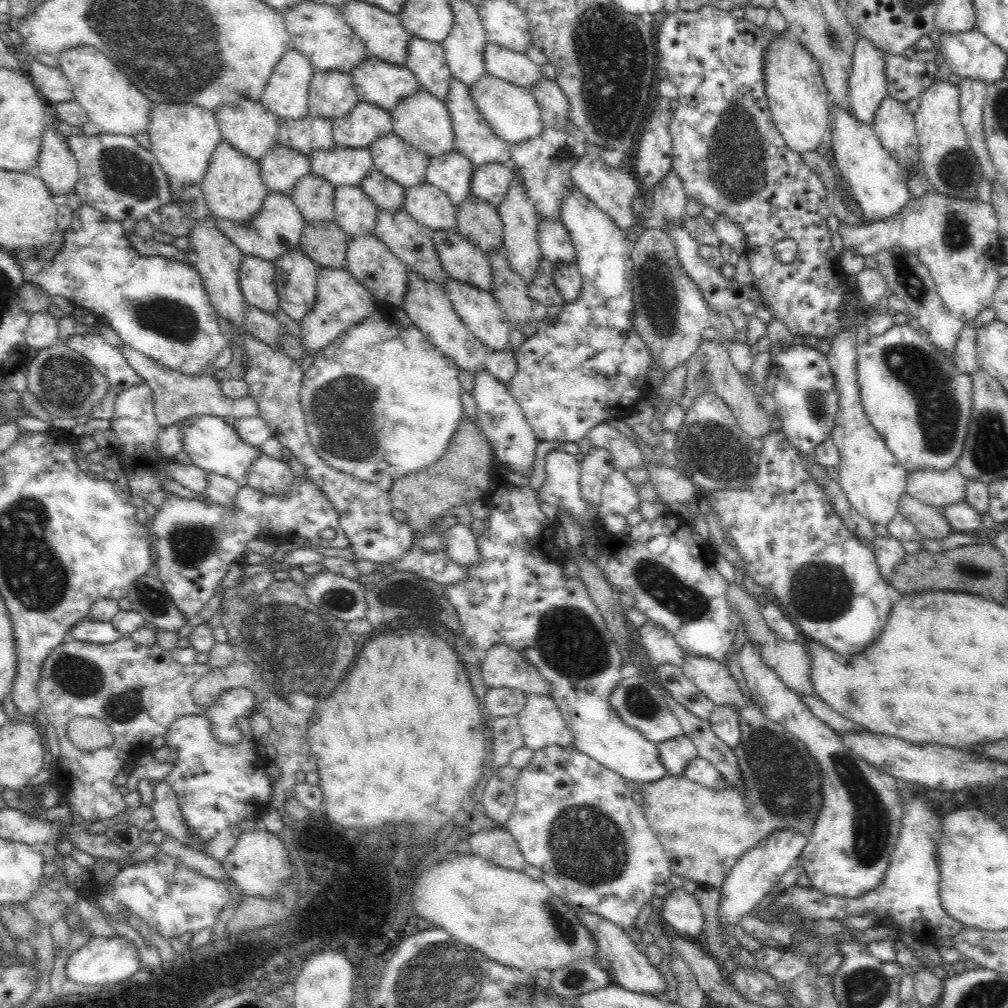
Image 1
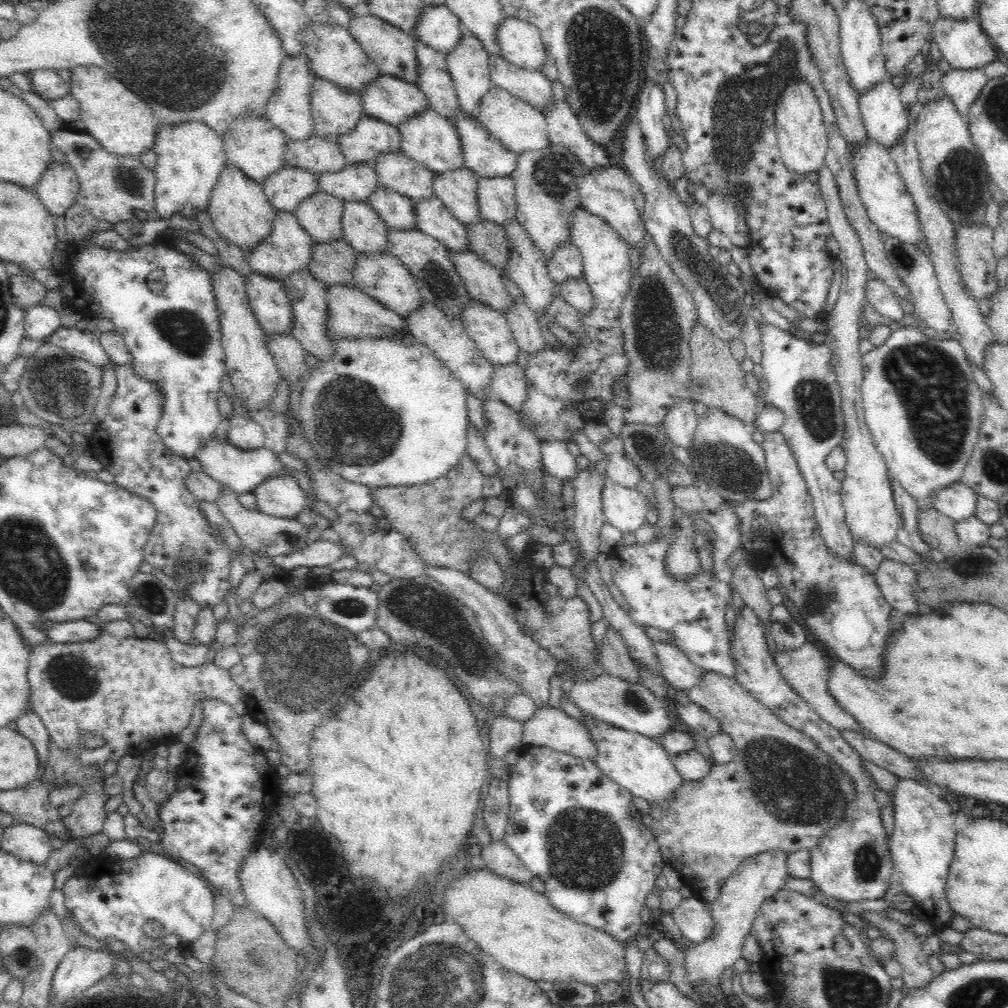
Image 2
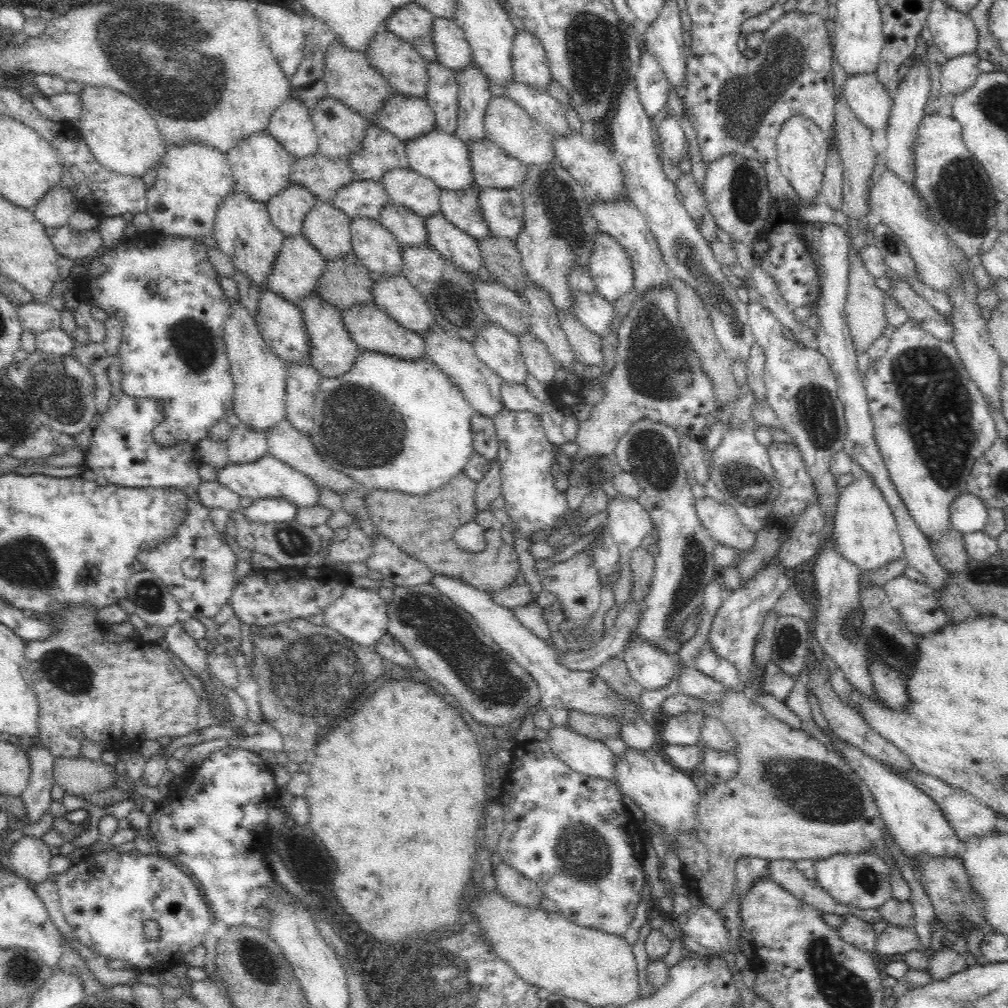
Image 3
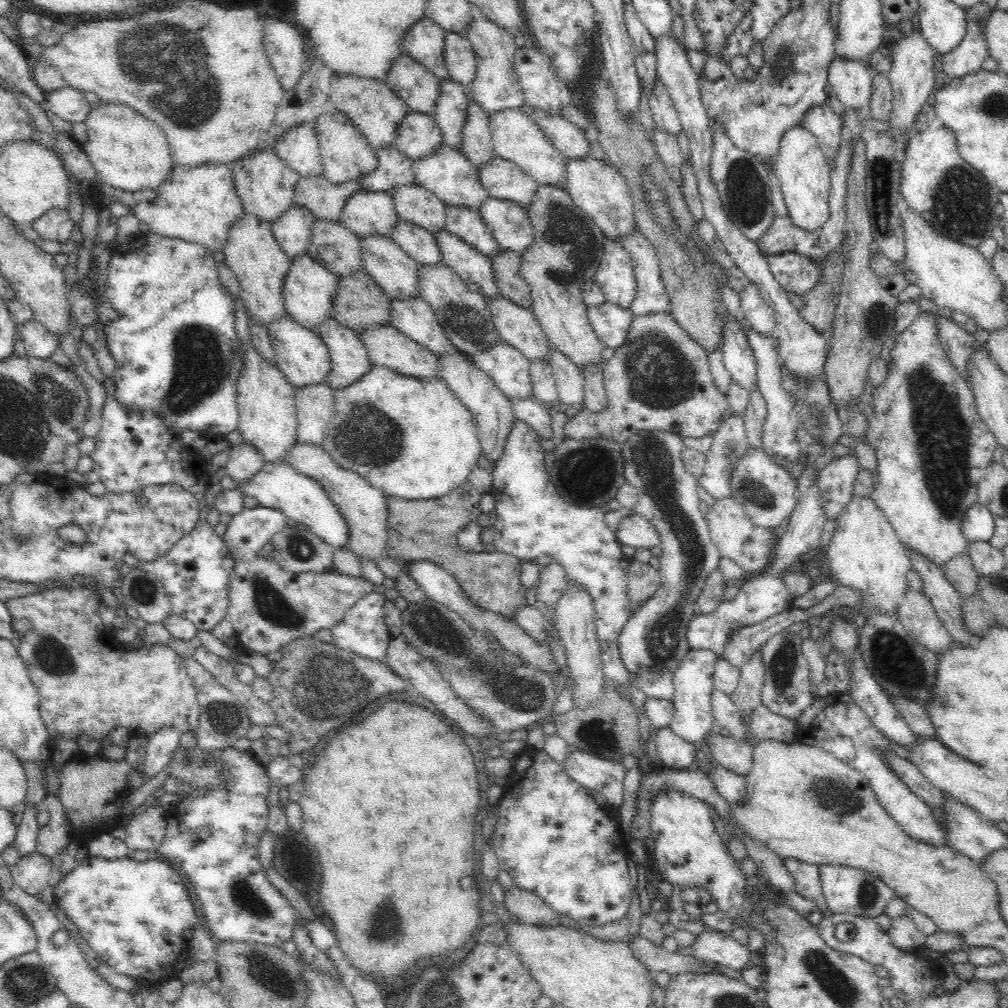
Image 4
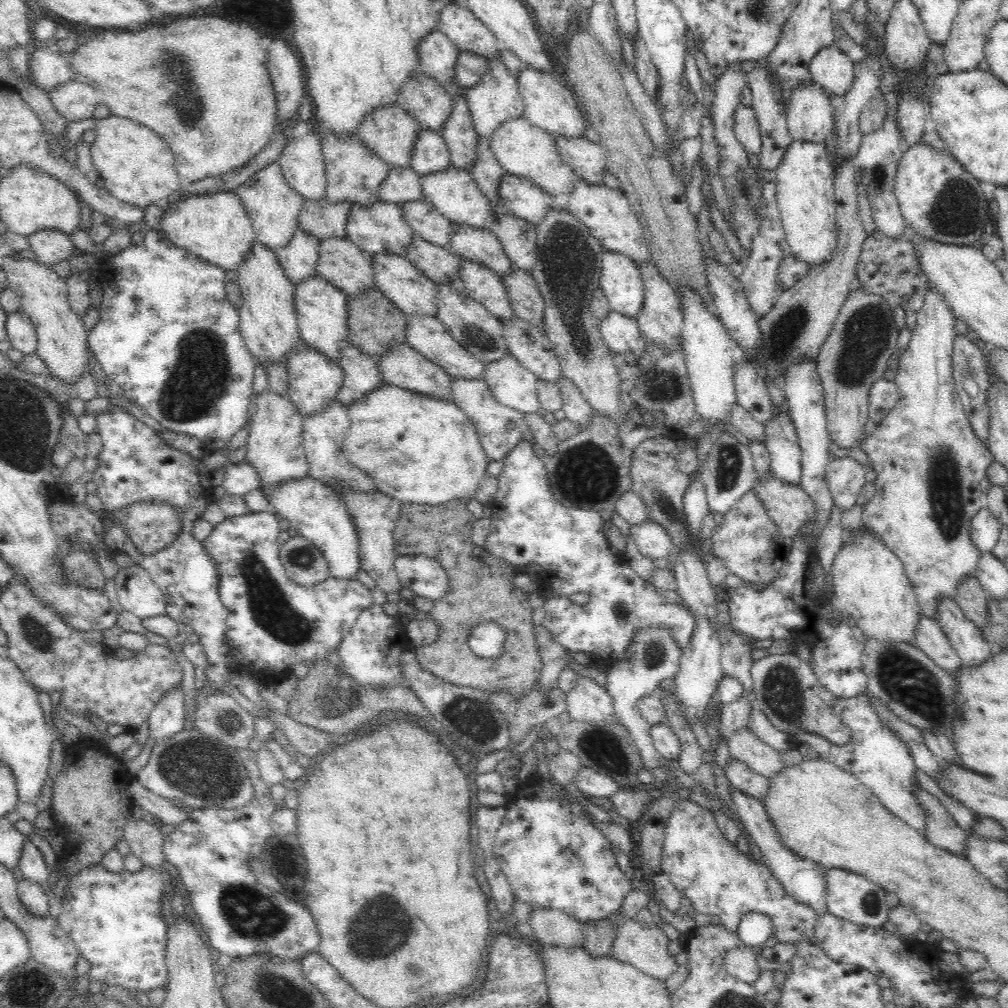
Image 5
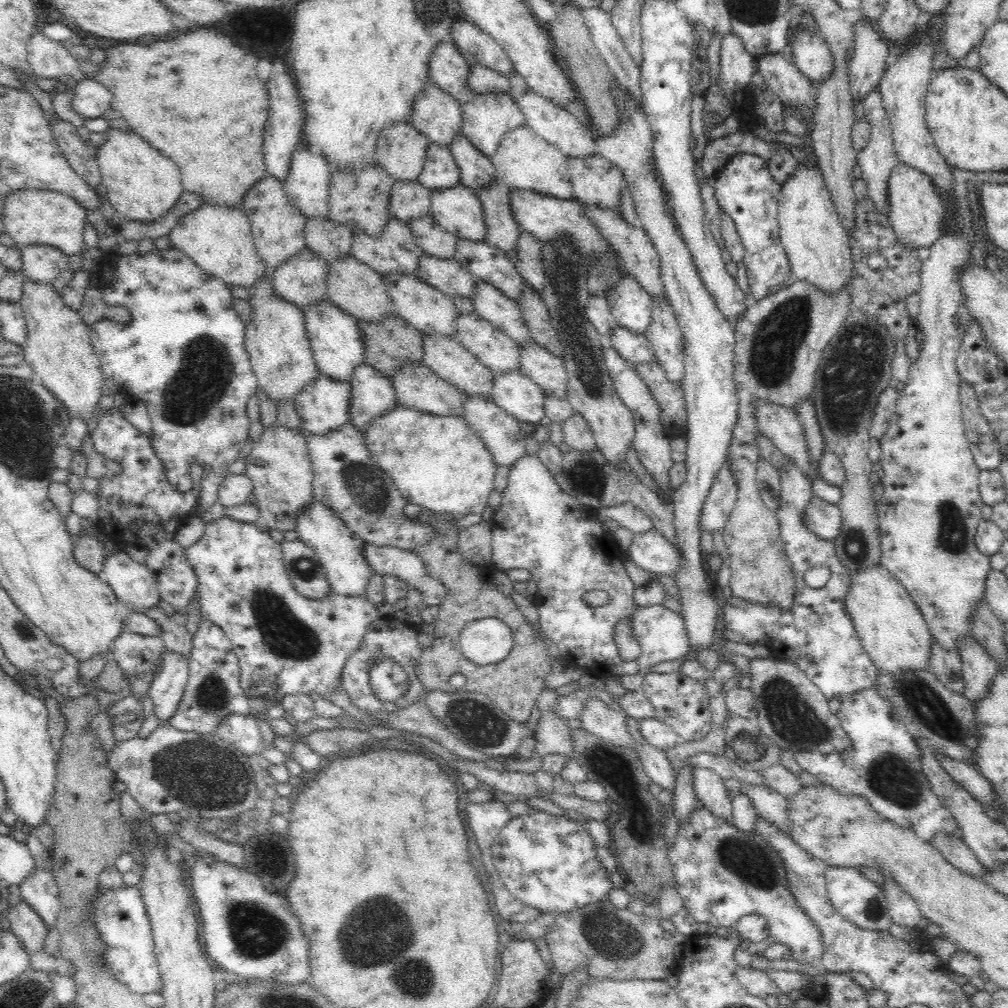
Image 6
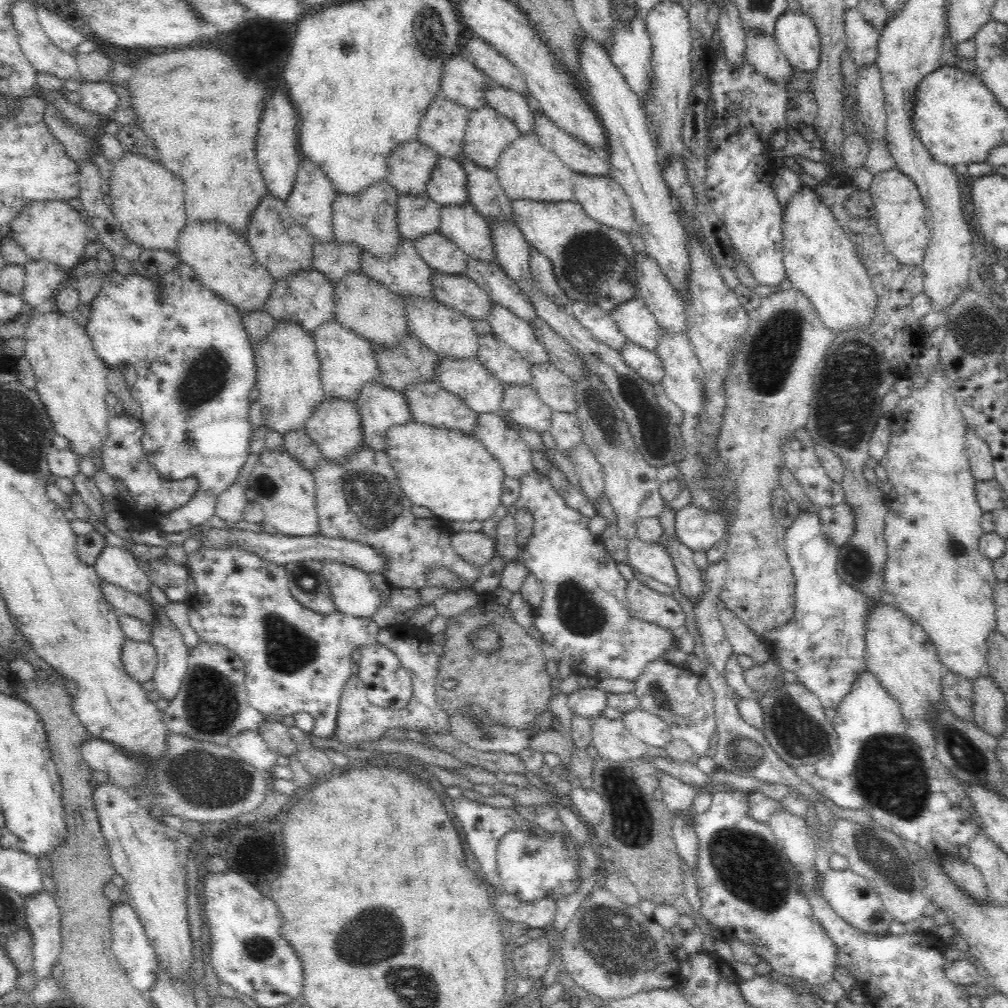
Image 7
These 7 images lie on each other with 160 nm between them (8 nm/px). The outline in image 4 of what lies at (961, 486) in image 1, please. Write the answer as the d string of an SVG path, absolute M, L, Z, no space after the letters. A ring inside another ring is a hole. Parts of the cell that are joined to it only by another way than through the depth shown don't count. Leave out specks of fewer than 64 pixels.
M974 504L962 518L962 535L968 542L990 542L994 536L994 516L982 504Z

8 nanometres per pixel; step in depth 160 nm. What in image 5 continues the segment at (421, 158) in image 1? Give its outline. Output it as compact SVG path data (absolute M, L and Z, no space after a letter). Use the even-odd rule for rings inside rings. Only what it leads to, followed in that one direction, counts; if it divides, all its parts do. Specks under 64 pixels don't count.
M424 198L405 202L401 206L401 211L414 237L444 248L450 242L451 222Z

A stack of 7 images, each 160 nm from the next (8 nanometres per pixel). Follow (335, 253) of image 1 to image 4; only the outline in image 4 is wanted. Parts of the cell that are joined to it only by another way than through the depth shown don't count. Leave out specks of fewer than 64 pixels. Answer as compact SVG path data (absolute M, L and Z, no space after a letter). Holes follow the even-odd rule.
M360 269L352 274L339 278L339 285L334 297L333 317L344 327L357 335L365 333L376 325L390 325L392 315L392 299L374 282L374 279Z

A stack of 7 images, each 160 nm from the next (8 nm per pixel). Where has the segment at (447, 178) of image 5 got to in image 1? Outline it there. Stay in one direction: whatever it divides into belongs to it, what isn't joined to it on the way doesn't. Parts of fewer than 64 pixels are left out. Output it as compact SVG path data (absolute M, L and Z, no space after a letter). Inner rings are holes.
M420 88L414 96L406 98L390 112L393 132L412 148L424 153L429 158L441 157L454 151L454 133L451 118L445 102L436 99L424 88Z

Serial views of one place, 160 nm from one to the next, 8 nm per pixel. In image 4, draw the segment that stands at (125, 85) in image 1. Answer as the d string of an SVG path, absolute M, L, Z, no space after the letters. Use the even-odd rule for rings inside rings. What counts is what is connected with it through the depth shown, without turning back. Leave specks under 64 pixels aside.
M122 104L92 108L86 117L88 140L83 145L88 159L104 184L139 197L142 190L157 188L170 176L174 163L164 133L156 123Z

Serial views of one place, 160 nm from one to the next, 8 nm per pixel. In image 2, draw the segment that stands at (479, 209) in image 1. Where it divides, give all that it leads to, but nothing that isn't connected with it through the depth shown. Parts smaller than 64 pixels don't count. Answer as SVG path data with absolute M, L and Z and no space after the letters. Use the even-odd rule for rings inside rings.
M486 220L468 225L466 230L469 250L502 271L510 256L505 230Z

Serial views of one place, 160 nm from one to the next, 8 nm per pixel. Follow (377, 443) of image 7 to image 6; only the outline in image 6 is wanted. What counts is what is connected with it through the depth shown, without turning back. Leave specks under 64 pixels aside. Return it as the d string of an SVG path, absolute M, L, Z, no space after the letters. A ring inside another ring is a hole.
M362 363L351 376L350 422L364 434L369 424L384 413L398 407L397 396L390 377Z

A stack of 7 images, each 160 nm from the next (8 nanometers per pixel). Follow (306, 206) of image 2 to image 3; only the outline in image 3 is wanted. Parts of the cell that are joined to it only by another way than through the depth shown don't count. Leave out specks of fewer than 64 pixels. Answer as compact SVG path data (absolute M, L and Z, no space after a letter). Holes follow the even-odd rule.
M316 202L302 225L302 234L324 260L336 260L353 252L351 220L332 203Z

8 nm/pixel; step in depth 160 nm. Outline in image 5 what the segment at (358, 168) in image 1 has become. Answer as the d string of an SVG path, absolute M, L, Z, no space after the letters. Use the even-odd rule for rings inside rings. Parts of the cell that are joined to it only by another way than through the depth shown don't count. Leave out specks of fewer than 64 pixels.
M374 201L369 207L351 205L346 225L346 238L350 239L368 258L378 253L394 253L406 257L407 246L414 234L402 216L401 206L388 201Z

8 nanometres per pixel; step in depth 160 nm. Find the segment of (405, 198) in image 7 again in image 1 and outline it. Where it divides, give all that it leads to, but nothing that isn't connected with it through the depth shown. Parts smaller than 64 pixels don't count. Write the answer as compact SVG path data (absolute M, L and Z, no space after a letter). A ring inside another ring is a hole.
M359 102L351 114L333 121L333 139L340 148L368 149L377 138L393 132L390 113Z

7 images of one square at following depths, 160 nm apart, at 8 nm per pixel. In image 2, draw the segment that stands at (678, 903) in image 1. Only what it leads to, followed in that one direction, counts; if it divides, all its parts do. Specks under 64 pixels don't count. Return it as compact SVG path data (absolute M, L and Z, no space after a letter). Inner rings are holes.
M698 896L682 899L671 915L682 931L682 936L688 938L687 944L704 942L712 934L714 919L711 904Z

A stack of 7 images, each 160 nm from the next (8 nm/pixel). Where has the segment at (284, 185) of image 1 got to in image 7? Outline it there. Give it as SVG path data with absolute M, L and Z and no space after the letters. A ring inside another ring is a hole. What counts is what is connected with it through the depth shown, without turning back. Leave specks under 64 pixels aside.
M316 269L298 271L276 281L268 297L265 312L272 315L276 322L292 321L313 336L313 332L321 324L326 324L335 318L333 290L334 284L330 279Z

